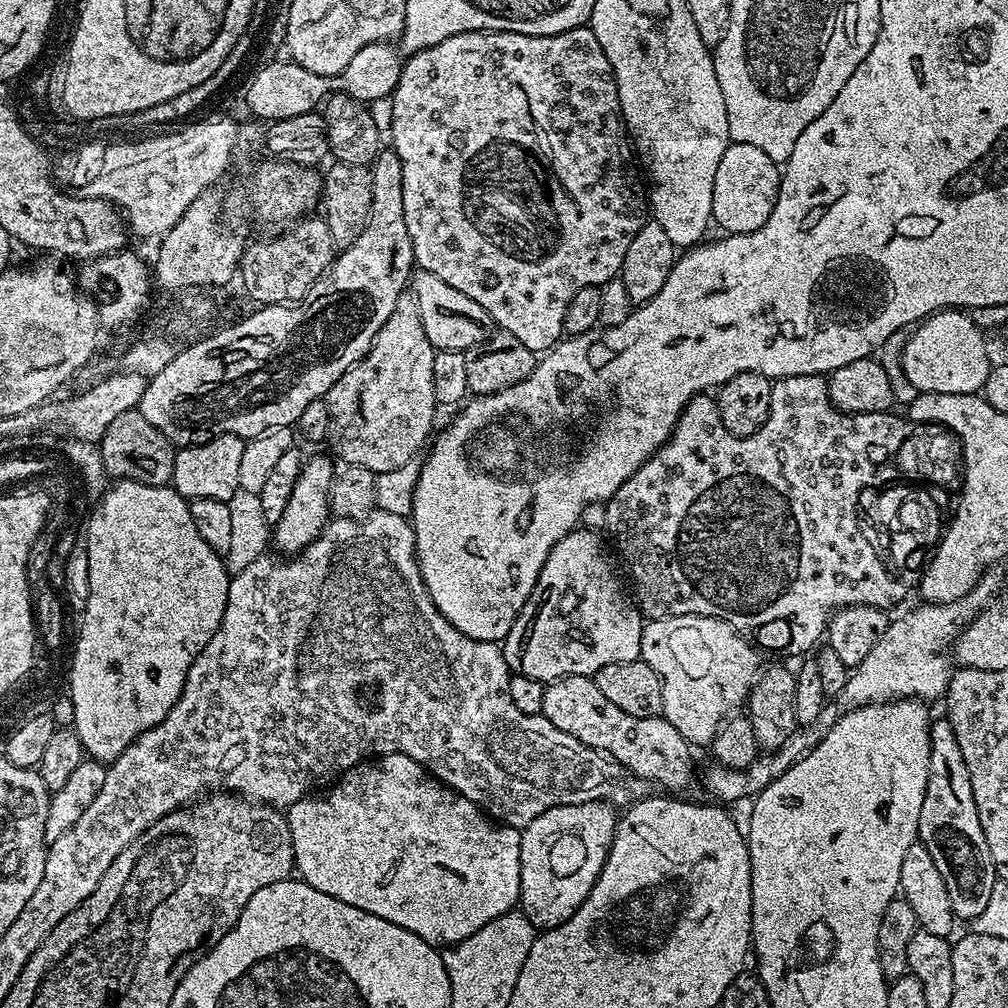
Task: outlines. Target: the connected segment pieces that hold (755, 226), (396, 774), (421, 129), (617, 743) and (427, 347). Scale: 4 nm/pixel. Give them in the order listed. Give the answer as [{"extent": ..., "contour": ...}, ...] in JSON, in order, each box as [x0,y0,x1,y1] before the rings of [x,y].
[{"extent":[712,143,781,236],"contour":[[[729,143],[722,162],[714,174],[714,202],[712,219],[715,227],[725,228],[725,233],[737,236],[757,232],[770,218],[780,189],[781,169],[758,146]]]},{"extent":[286,752,521,946],"contour":[[[387,752],[385,756],[369,758],[362,764],[355,764],[333,784],[336,785],[329,792],[321,791],[319,794],[303,796],[286,812],[290,838],[294,842],[295,871],[299,879],[314,886],[314,890],[322,890],[322,894],[330,894],[330,898],[338,898],[338,902],[346,902],[346,906],[358,906],[358,910],[366,910],[366,914],[378,914],[378,918],[386,918],[386,922],[394,922],[394,926],[402,926],[402,930],[410,930],[410,934],[418,934],[418,938],[433,946],[462,942],[470,938],[470,934],[482,930],[486,922],[494,922],[494,918],[513,911],[519,905],[521,829],[510,828],[507,824],[491,819],[487,812],[483,812],[474,802],[470,802],[470,798],[458,794],[447,784],[436,779],[424,765],[414,762],[414,758],[406,754]]]},{"extent":[390,26,650,354],"contour":[[[585,26],[566,30],[562,34],[554,34],[553,36],[531,36],[517,32],[463,32],[457,36],[446,38],[434,46],[424,48],[420,52],[411,53],[407,59],[408,61],[403,61],[400,76],[396,79],[396,89],[390,97],[390,103],[392,103],[392,144],[390,144],[390,148],[391,151],[398,154],[398,162],[402,162],[402,210],[406,214],[406,230],[410,230],[415,267],[419,271],[429,272],[442,278],[442,282],[446,282],[446,286],[454,286],[454,290],[462,290],[462,294],[466,294],[466,298],[474,298],[474,302],[478,302],[478,306],[482,306],[482,310],[486,310],[490,314],[493,325],[499,331],[514,334],[514,338],[518,338],[518,342],[522,342],[526,346],[526,350],[543,354],[559,344],[565,335],[564,319],[566,318],[566,306],[570,306],[570,298],[574,298],[574,294],[578,294],[578,290],[600,288],[607,280],[617,279],[626,250],[630,246],[630,242],[634,242],[634,234],[638,234],[638,230],[642,230],[642,226],[649,223],[650,220],[650,200],[646,195],[645,185],[643,188],[639,178],[636,177],[638,164],[634,159],[634,145],[629,137],[628,129],[624,126],[624,116],[620,112],[620,103],[618,102],[618,86],[610,62],[606,58],[606,50],[602,50],[598,38],[594,38],[591,27]]]},{"extent":[544,676,692,789],"contour":[[[567,676],[553,680],[544,689],[544,717],[558,730],[566,730],[578,742],[613,756],[638,778],[647,780],[657,789],[684,788],[692,780],[692,752],[688,740],[670,726],[663,716],[634,718],[626,710],[618,710],[590,676]]]},{"extent":[326,294,438,473],"contour":[[[405,294],[398,298],[398,302],[394,306],[394,314],[390,314],[390,318],[386,318],[386,322],[382,326],[382,330],[378,330],[378,334],[374,338],[374,342],[370,346],[370,350],[358,361],[350,370],[346,370],[346,374],[342,374],[342,378],[338,378],[338,382],[334,382],[334,386],[328,391],[326,403],[328,413],[330,414],[330,426],[328,427],[327,447],[332,447],[331,455],[337,461],[343,462],[345,465],[353,464],[354,466],[362,466],[366,470],[374,473],[389,472],[390,470],[398,470],[398,466],[406,466],[413,463],[417,459],[416,451],[429,443],[430,437],[433,435],[434,427],[432,423],[436,420],[436,411],[438,405],[434,398],[434,358],[437,349],[433,348],[430,338],[426,338],[426,332],[422,330],[422,320],[418,318],[418,306],[411,295]]]}]

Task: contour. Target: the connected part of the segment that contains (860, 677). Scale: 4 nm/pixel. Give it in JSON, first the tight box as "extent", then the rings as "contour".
{"extent":[704,570,1001,802],"contour":[[[989,570],[980,577],[980,581],[974,586],[974,590],[970,590],[970,594],[966,594],[962,598],[958,598],[954,602],[946,602],[945,604],[929,604],[921,603],[921,608],[912,608],[905,616],[900,616],[891,621],[886,630],[886,634],[882,634],[882,638],[878,638],[878,646],[874,646],[874,650],[870,650],[870,654],[866,654],[866,658],[854,669],[851,669],[846,686],[841,690],[836,702],[825,703],[822,714],[818,714],[818,718],[807,726],[797,727],[796,733],[789,738],[777,752],[770,752],[761,755],[750,766],[745,768],[723,768],[718,763],[711,765],[712,769],[704,776],[704,784],[708,787],[708,792],[720,802],[728,802],[724,800],[744,800],[755,798],[759,792],[766,790],[766,786],[770,786],[770,782],[774,782],[788,769],[791,764],[796,764],[803,758],[809,750],[811,750],[817,742],[828,733],[829,728],[834,726],[834,722],[838,722],[838,718],[842,714],[842,709],[847,710],[853,706],[861,704],[871,704],[873,702],[887,702],[889,700],[903,700],[905,698],[915,698],[925,702],[933,702],[945,695],[948,691],[948,683],[954,671],[954,664],[951,659],[944,657],[944,651],[951,649],[956,643],[956,637],[960,635],[961,630],[976,617],[980,609],[985,608],[987,604],[1001,591],[1000,576],[996,570]]]}

